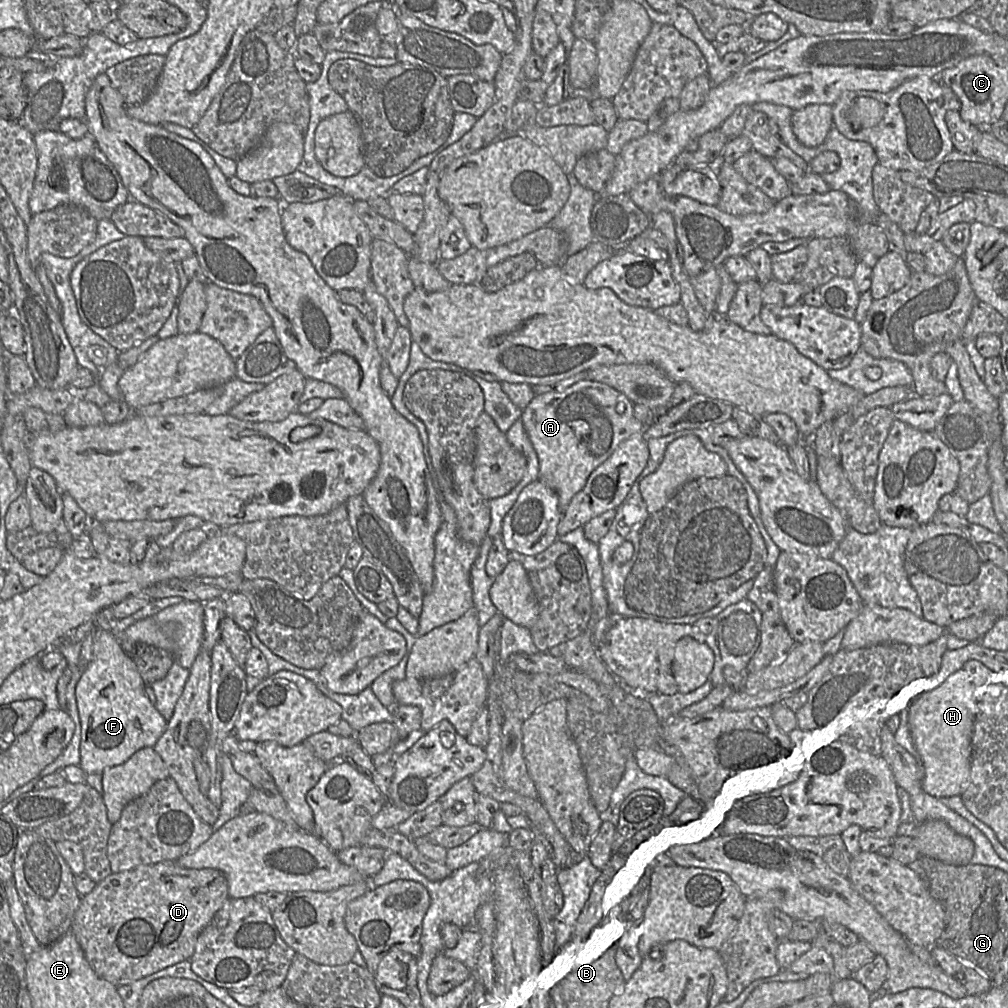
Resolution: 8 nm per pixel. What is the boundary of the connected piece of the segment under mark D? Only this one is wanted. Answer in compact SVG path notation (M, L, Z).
M174 860L163 861L151 865L138 866L119 873L111 873L102 881L96 883L94 889L89 894L81 898L81 902L73 919L71 930L74 933L79 945L81 946L87 961L96 974L100 978L118 987L135 982L169 966L190 959L195 951L195 945L198 936L212 921L216 913L222 908L226 900L229 898L227 879L225 875L217 869L183 868L179 866L178 863Z

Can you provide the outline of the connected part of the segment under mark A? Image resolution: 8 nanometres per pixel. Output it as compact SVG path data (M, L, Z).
M581 380L572 386L566 388L563 391L548 392L545 394L536 395L526 408L522 410L520 419L522 420L524 429L527 436L537 454L539 462L539 479L551 488L558 496L559 505L562 511L567 507L573 496L578 493L586 484L586 481L590 474L605 460L607 460L621 442L628 439L632 435L642 434L645 430L645 426L634 417L634 404L621 392L613 387L592 380Z

